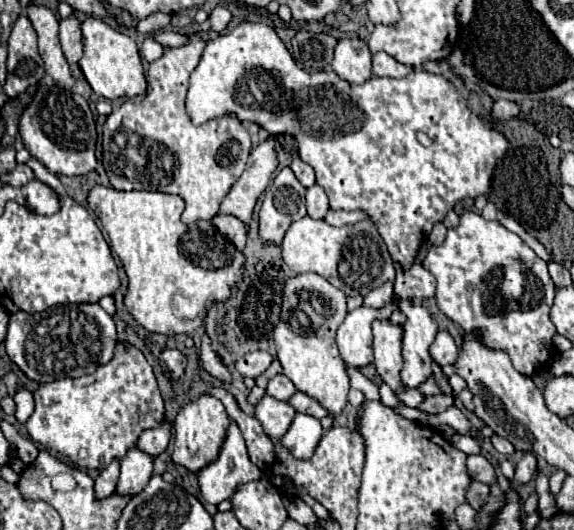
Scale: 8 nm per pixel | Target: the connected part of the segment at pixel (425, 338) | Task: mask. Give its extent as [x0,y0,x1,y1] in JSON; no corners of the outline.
[399,300,437,388]

